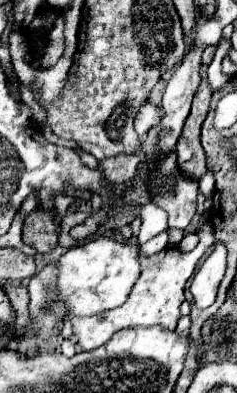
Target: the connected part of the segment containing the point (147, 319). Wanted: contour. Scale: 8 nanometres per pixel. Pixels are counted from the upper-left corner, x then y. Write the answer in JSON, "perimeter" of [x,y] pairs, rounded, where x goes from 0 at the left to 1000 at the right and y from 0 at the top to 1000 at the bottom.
{"perimeter":[[[869,565],[844,585],[831,585],[840,601],[835,626],[810,641],[768,641],[759,631],[692,631],[684,641],[667,641],[650,651],[608,651],[591,641],[591,672],[599,672],[599,702],[582,707],[582,718],[565,723],[540,763],[481,784],[481,789],[447,789],[397,804],[312,804],[304,824],[312,824],[312,850],[329,855],[329,875],[346,891],[397,891],[414,880],[430,880],[439,870],[456,870],[473,860],[481,845],[515,840],[515,835],[565,835],[565,830],[700,830],[700,835],[743,835],[743,819],[759,809],[759,774],[776,768],[776,733],[793,707],[810,702],[835,662],[861,651],[861,641],[903,626],[911,595],[886,565]]]}

